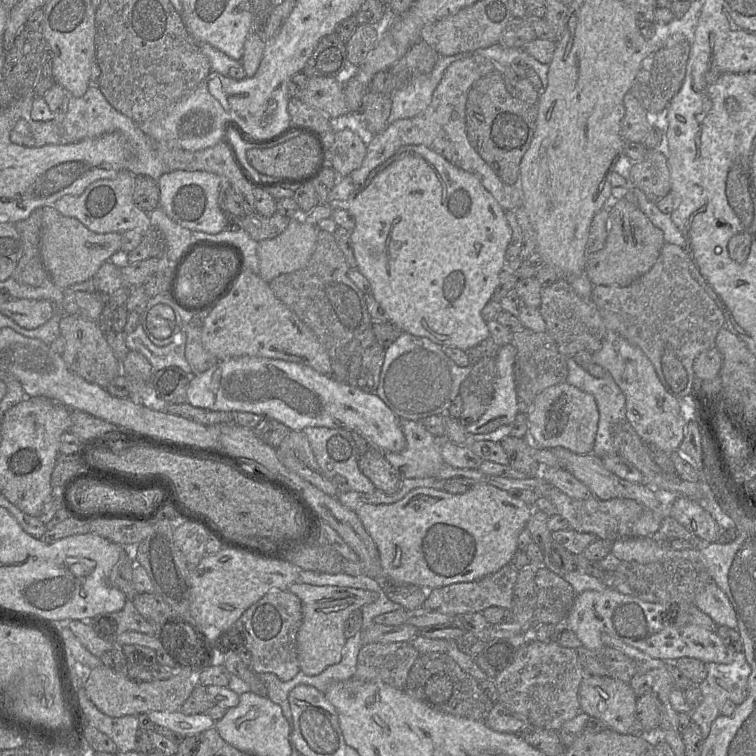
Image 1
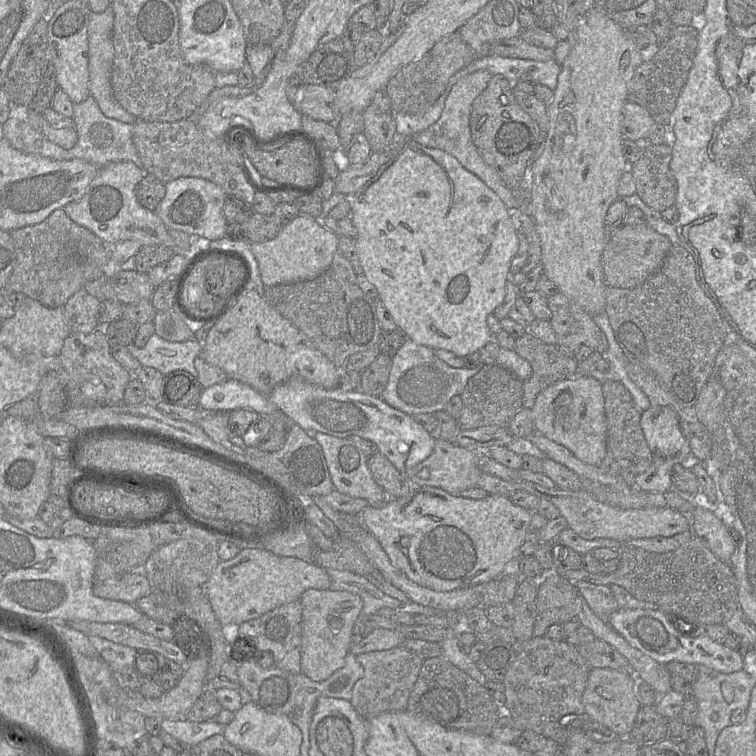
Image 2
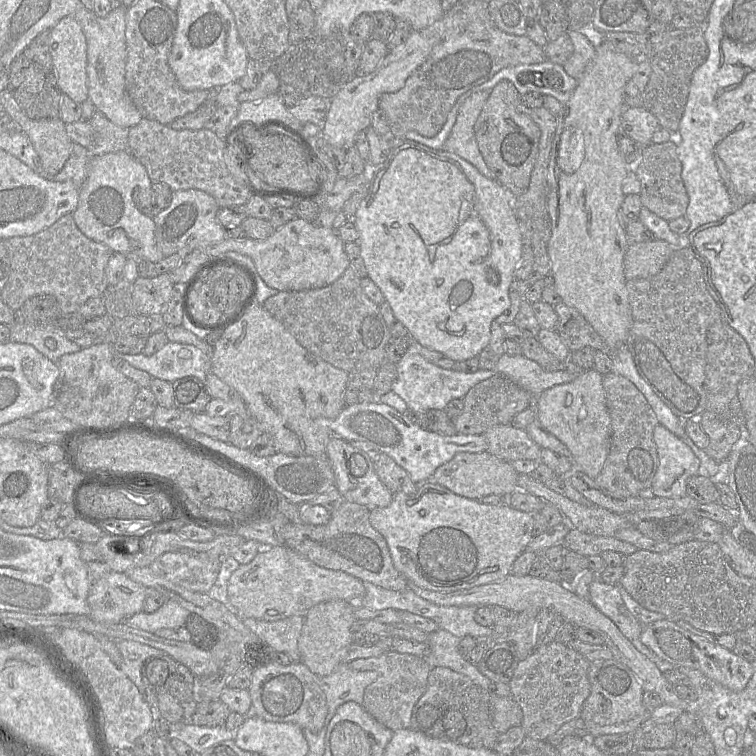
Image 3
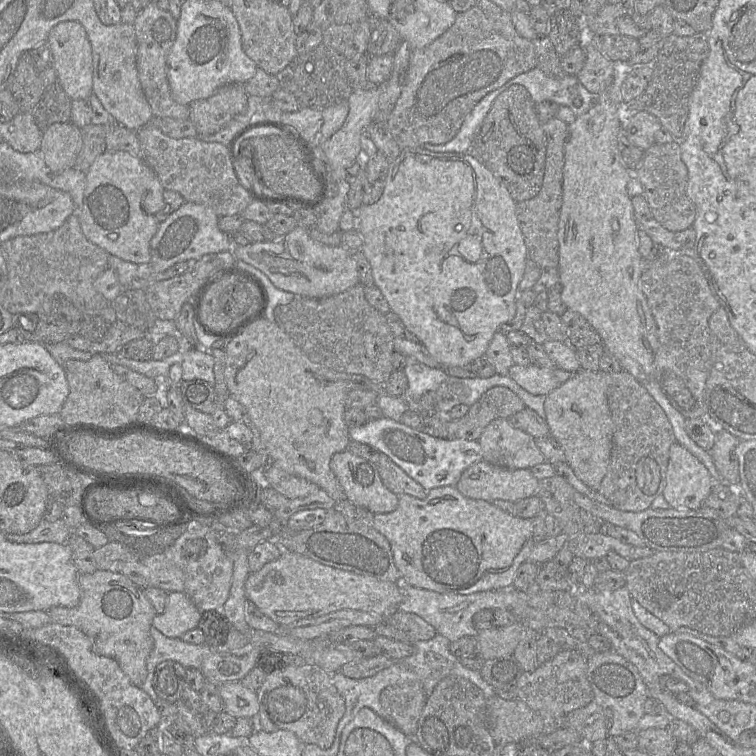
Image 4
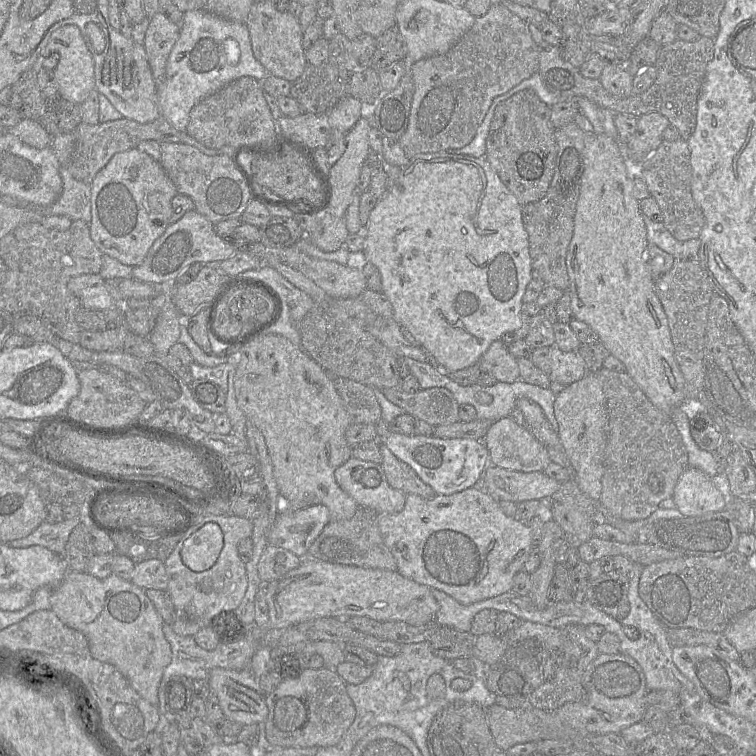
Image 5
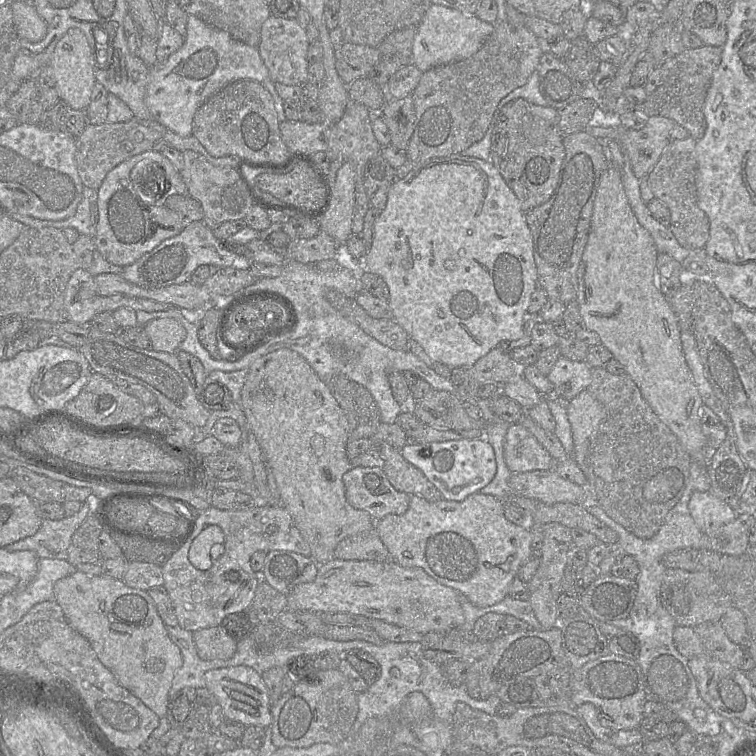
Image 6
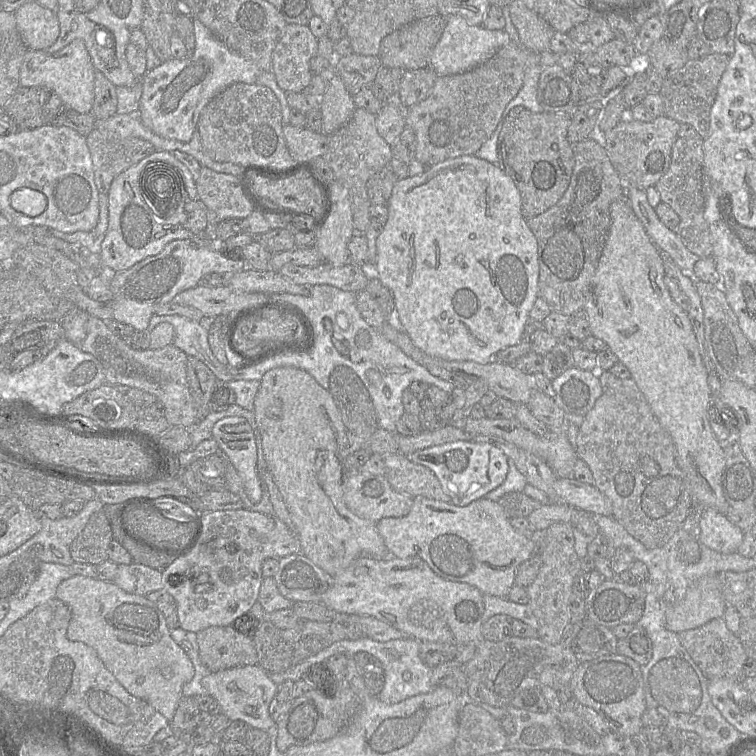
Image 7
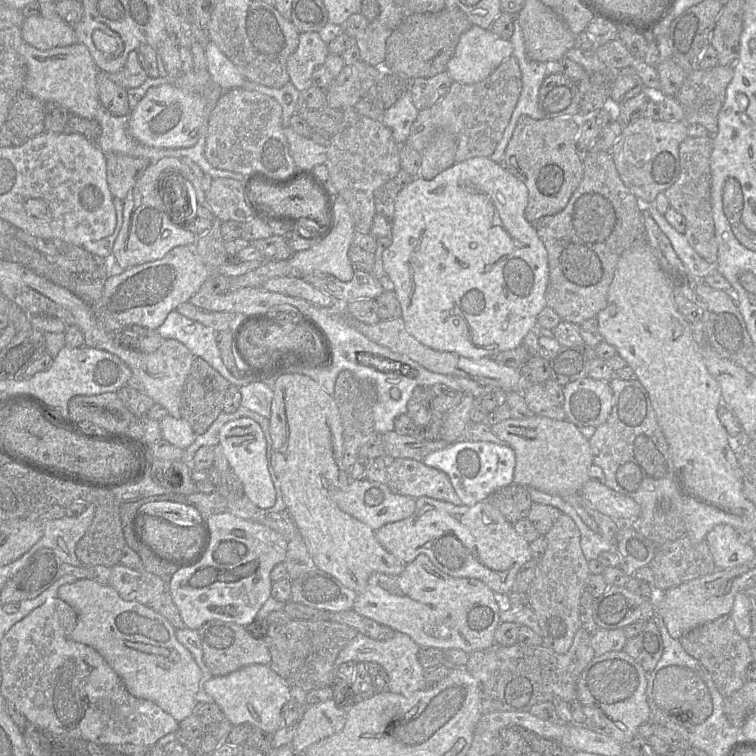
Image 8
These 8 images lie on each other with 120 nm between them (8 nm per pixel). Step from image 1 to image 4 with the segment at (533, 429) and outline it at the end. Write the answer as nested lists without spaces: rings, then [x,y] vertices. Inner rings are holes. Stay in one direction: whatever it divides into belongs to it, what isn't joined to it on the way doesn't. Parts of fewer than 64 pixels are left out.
[[[580,369],[564,383],[546,395],[544,402],[545,421],[553,437],[564,451],[566,462],[576,476],[587,486],[598,490],[607,473],[612,451],[613,421],[606,394],[606,380],[603,371]]]

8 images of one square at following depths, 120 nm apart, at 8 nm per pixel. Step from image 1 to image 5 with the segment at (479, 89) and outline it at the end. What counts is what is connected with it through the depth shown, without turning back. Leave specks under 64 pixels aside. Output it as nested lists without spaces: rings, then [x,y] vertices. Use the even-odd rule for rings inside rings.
[[[530,89],[515,93],[494,112],[485,158],[521,206],[541,200],[553,178],[558,147],[550,116],[551,107]]]

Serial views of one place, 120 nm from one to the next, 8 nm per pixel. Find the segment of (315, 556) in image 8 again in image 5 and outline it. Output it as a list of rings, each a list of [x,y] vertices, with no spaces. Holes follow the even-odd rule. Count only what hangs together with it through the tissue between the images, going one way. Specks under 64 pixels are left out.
[[[263,334],[239,348],[234,375],[237,403],[246,418],[263,435],[273,465],[273,473],[281,499],[287,510],[296,511],[313,505],[328,508],[331,520],[354,516],[359,506],[338,485],[334,471],[352,457],[345,433],[350,425],[349,415],[337,393],[333,377],[316,363],[301,347],[276,334]]]

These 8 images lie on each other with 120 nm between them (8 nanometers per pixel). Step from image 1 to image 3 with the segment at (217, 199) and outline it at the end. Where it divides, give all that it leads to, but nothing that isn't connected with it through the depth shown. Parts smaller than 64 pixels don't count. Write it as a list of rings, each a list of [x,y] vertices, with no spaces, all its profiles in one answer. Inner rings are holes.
[[[196,190],[174,191],[171,204],[154,217],[155,237],[158,248],[164,257],[175,253],[190,253],[224,241],[226,229],[218,221],[220,207],[208,193]]]

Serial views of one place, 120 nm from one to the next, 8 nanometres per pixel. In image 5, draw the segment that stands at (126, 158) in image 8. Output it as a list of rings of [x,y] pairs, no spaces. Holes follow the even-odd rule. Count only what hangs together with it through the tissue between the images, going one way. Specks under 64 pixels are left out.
[[[162,116],[145,124],[124,117],[98,124],[80,123],[75,130],[75,149],[67,168],[75,179],[91,185],[96,174],[107,165],[116,153],[137,148],[138,144],[144,140],[180,143],[185,135],[187,132],[176,130]]]

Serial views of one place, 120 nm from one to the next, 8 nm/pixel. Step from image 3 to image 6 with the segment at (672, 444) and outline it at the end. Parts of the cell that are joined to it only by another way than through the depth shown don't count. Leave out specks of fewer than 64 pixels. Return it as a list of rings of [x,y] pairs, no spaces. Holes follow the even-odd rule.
[[[695,491],[688,502],[689,514],[696,526],[705,533],[714,533],[732,522],[737,513],[712,493]]]

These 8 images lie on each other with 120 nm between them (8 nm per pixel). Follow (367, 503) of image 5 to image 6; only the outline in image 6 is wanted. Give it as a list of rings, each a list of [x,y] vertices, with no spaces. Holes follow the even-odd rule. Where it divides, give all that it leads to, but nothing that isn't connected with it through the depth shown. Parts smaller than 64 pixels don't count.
[[[352,467],[343,475],[347,502],[366,511],[375,521],[388,515],[402,515],[410,505],[411,496],[397,491],[382,468]]]

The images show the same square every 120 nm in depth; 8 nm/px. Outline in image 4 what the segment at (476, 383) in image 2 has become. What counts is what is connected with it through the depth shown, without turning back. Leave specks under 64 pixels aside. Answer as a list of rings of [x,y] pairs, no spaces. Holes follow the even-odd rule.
[[[493,386],[459,419],[446,419],[448,439],[478,440],[485,427],[498,418],[508,419],[526,408],[521,398],[505,386]]]

